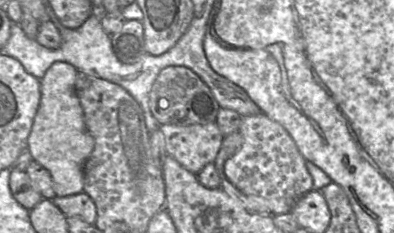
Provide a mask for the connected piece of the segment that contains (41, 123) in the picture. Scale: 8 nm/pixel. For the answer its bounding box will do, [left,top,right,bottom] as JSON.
[27,62,94,197]

